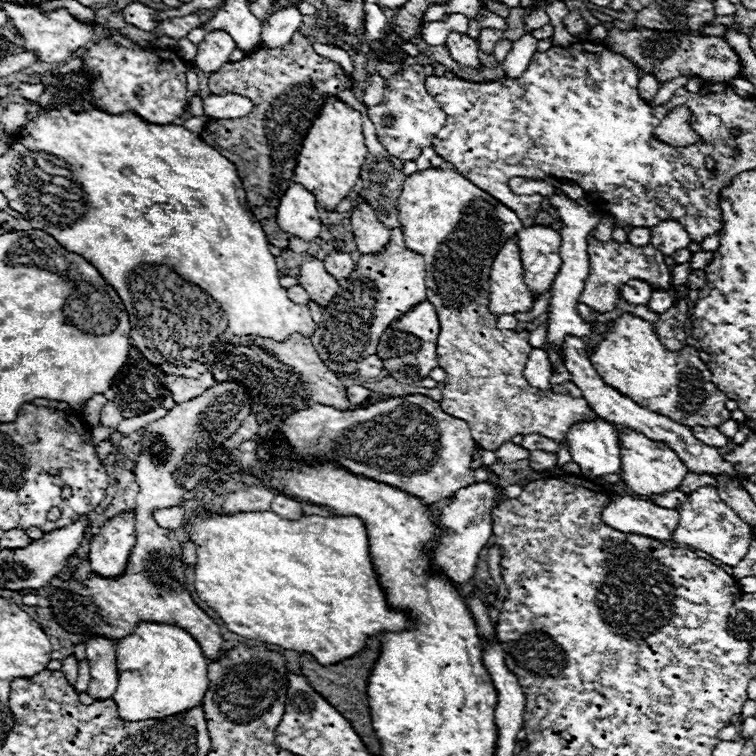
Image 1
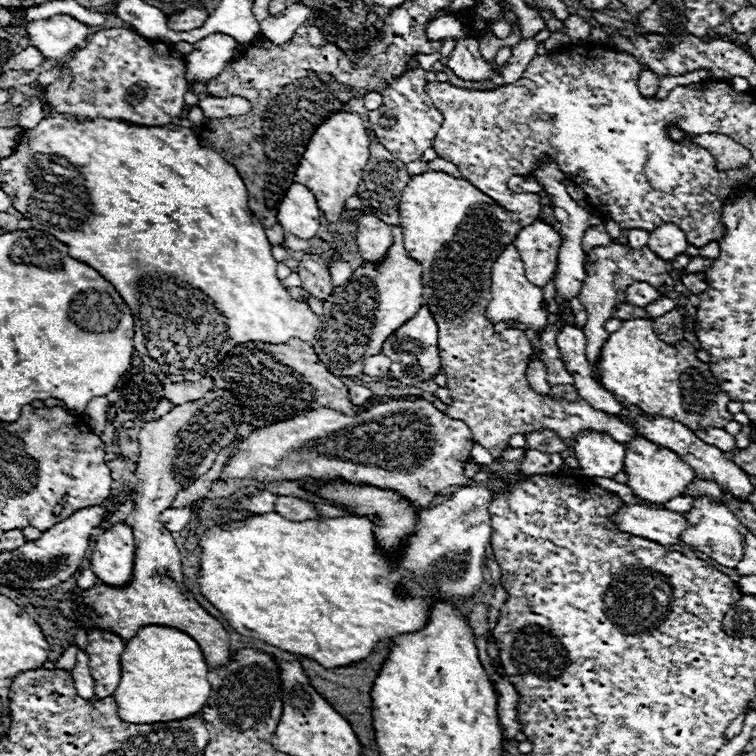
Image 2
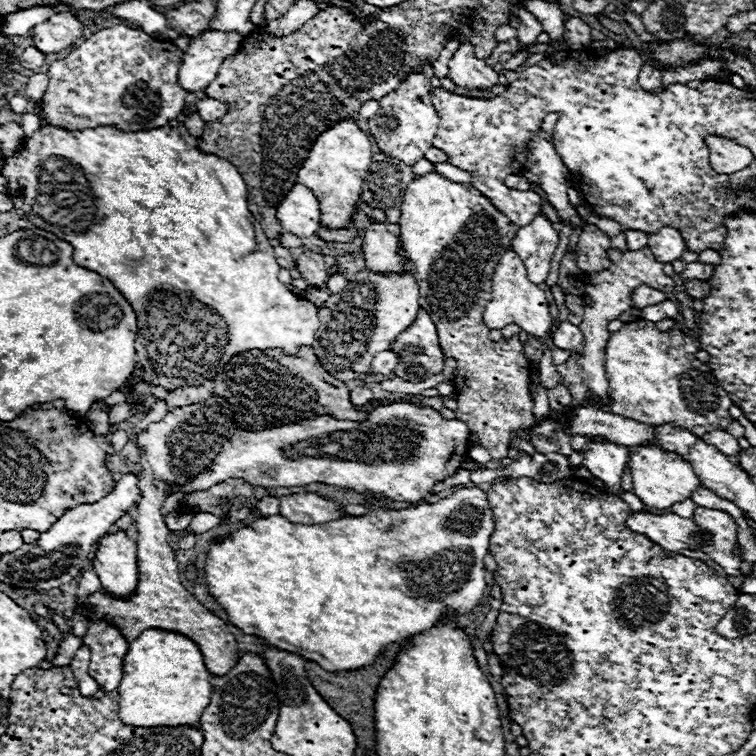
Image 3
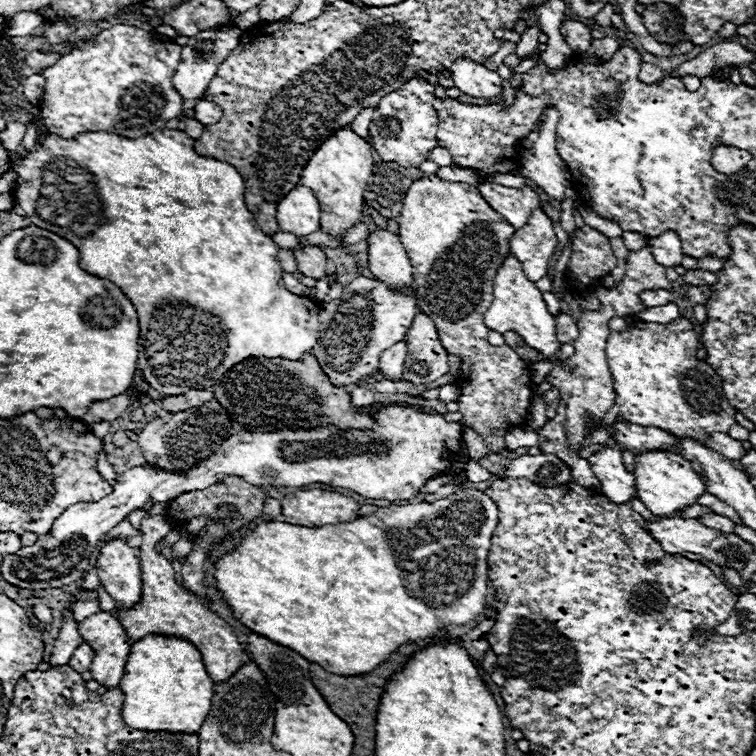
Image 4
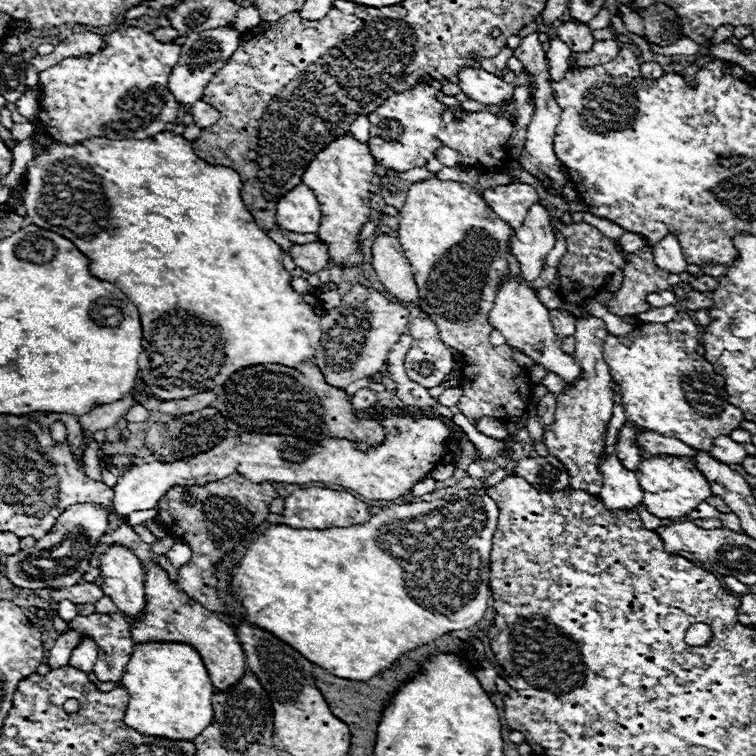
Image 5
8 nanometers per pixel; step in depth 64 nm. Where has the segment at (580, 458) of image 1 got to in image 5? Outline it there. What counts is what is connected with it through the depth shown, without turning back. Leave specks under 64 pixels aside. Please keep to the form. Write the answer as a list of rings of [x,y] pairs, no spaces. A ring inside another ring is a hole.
[[[606,454],[600,458],[598,466],[604,484],[600,490],[600,498],[610,510],[634,510],[642,504],[642,488],[632,470],[626,470],[622,462],[614,454]]]

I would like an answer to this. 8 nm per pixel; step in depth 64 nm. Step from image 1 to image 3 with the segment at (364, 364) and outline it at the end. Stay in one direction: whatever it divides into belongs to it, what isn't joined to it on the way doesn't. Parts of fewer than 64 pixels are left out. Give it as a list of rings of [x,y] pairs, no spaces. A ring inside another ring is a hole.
[[[390,350],[376,354],[376,358],[372,358],[370,362],[370,374],[382,374],[382,376],[392,376],[394,374],[394,366],[398,364],[398,356],[392,354]]]

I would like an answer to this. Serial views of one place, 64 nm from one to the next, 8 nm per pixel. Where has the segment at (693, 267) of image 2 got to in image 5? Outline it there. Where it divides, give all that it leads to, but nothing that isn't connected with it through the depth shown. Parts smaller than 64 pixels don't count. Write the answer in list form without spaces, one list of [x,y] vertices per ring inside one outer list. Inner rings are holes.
[[[708,274],[702,276],[690,276],[690,286],[698,292],[712,292],[718,286],[718,278],[712,278]]]

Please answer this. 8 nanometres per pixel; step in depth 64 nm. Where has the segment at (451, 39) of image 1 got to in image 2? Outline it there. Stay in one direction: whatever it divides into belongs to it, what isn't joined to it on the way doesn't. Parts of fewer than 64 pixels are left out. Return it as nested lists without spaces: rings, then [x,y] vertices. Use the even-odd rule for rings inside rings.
[[[456,38],[448,66],[462,80],[486,80],[494,74],[492,68],[484,62],[476,38]]]

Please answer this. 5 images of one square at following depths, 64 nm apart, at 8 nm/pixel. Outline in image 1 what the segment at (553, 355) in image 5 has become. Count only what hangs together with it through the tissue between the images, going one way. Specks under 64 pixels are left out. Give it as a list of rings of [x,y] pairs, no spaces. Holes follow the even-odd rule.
[[[510,238],[496,254],[490,270],[490,310],[498,316],[528,312],[534,306],[532,292],[524,282],[518,240]]]

